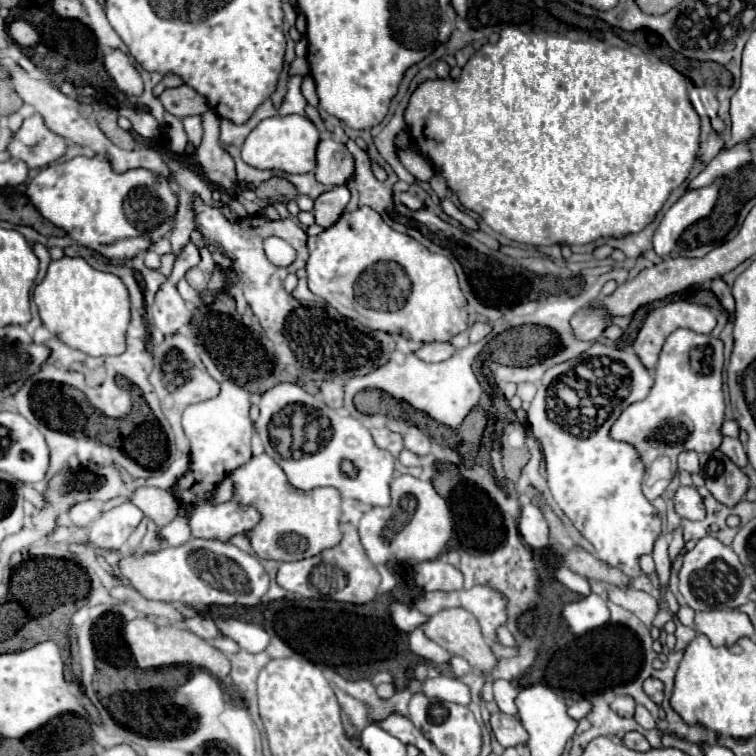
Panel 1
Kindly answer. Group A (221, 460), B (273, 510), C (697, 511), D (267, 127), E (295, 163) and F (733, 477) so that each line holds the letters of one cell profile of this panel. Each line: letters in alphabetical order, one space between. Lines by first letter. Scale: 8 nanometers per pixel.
A
B
C
D E
F

